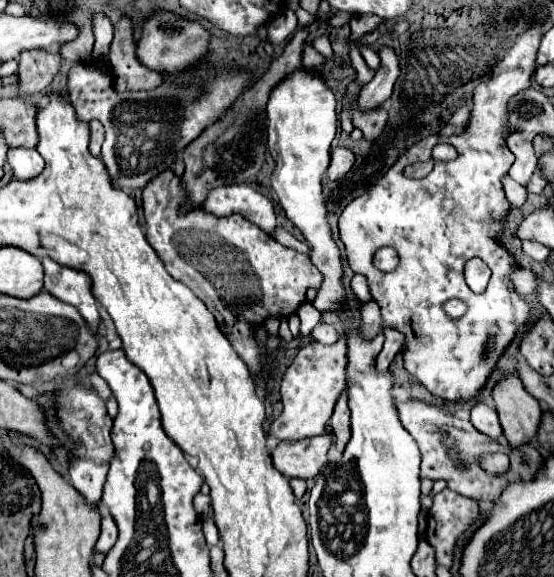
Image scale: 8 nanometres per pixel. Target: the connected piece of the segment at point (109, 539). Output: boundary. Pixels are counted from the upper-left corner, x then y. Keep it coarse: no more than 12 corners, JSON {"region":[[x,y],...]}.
{"region":[[102,514],[96,550],[106,554],[118,538],[112,514]]}

